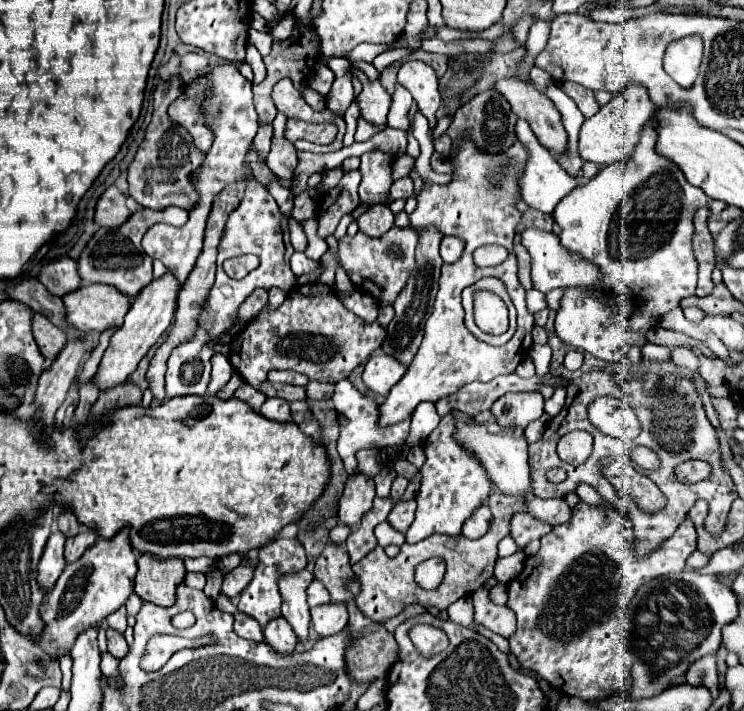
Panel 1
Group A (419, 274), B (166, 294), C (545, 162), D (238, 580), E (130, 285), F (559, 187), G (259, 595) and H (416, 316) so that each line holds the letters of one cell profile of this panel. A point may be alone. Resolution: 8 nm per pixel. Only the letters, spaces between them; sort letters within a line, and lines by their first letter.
A H
B
C F
D
E
G

